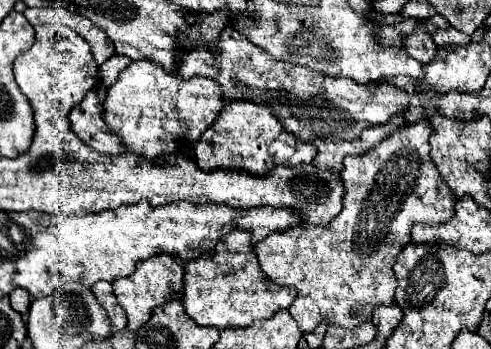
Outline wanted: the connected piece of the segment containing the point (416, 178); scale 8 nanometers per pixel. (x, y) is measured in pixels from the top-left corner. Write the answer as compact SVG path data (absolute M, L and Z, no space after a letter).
M424 118L410 126L402 126L400 130L396 130L396 134L388 136L376 148L368 150L368 154L344 158L344 208L328 226L292 226L284 232L270 234L264 242L258 242L254 246L262 272L272 278L274 284L286 288L292 286L298 290L298 296L288 310L304 332L312 332L322 320L344 328L356 328L372 316L376 304L394 302L394 290L398 280L394 278L392 266L400 250L412 240L412 226L436 226L448 222L454 216L456 196L444 186L440 172L436 170L436 166L432 166L434 162L428 154L430 136L432 126L428 126L428 120Z

